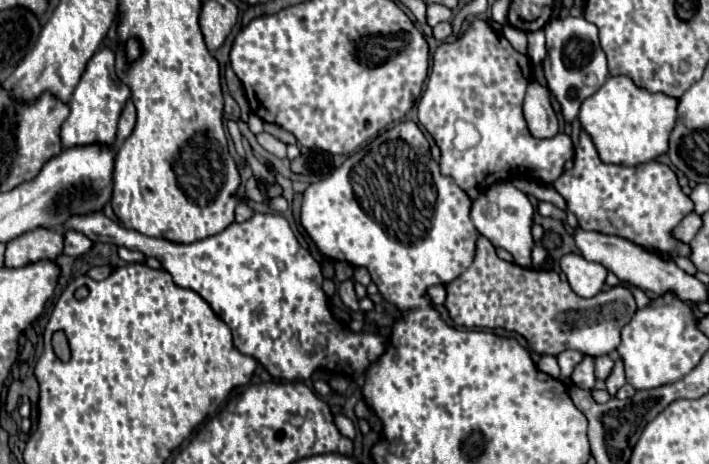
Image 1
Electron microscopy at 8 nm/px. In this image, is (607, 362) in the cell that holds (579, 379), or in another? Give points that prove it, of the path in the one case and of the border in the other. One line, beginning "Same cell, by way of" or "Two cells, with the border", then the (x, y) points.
Two cells, with the border (593, 358), (595, 377), (598, 380)

